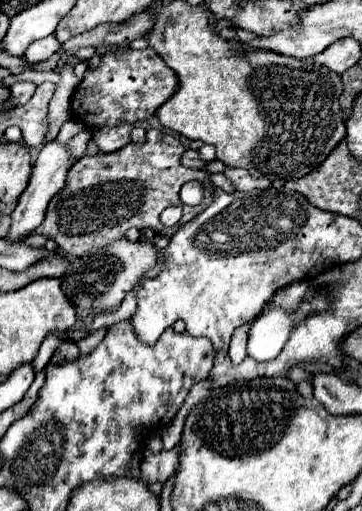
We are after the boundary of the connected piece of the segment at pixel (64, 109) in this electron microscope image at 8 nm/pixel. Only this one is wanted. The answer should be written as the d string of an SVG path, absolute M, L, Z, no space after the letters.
M74 64L62 66L62 70L60 70L62 80L60 80L60 84L56 86L54 98L50 100L50 114L48 114L49 127L46 134L47 143L53 142L56 139L62 124L71 118L70 98L72 98L76 86L80 84L80 80L78 80L76 74L72 72L72 68L74 68Z

